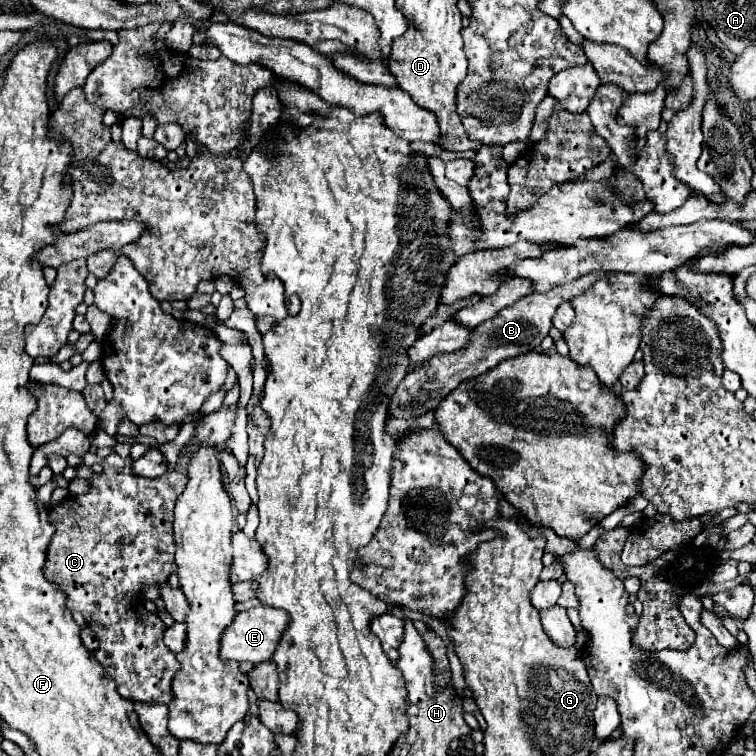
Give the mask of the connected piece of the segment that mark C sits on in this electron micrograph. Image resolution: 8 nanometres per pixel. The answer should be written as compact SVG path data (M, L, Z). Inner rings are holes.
M117 453L103 461L103 473L91 477L91 491L85 495L67 495L57 507L49 509L55 535L47 547L45 577L59 585L67 595L67 609L79 611L87 627L93 629L99 649L93 657L115 679L117 691L129 701L159 701L171 703L171 679L179 669L179 661L163 643L166 626L161 621L151 621L151 613L143 611L141 587L167 581L169 573L177 571L175 541L173 541L173 507L185 487L187 477L179 471L165 473L157 479L135 477L131 459L121 459Z

